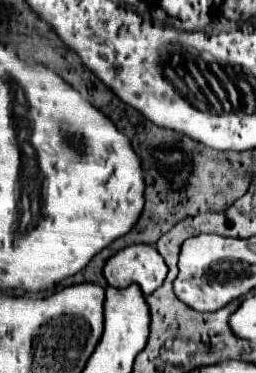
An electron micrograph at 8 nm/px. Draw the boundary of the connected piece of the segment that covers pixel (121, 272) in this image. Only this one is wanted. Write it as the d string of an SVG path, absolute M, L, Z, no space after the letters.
M134 244L116 252L104 266L104 276L110 286L122 288L136 282L148 296L162 286L168 266L154 244Z

